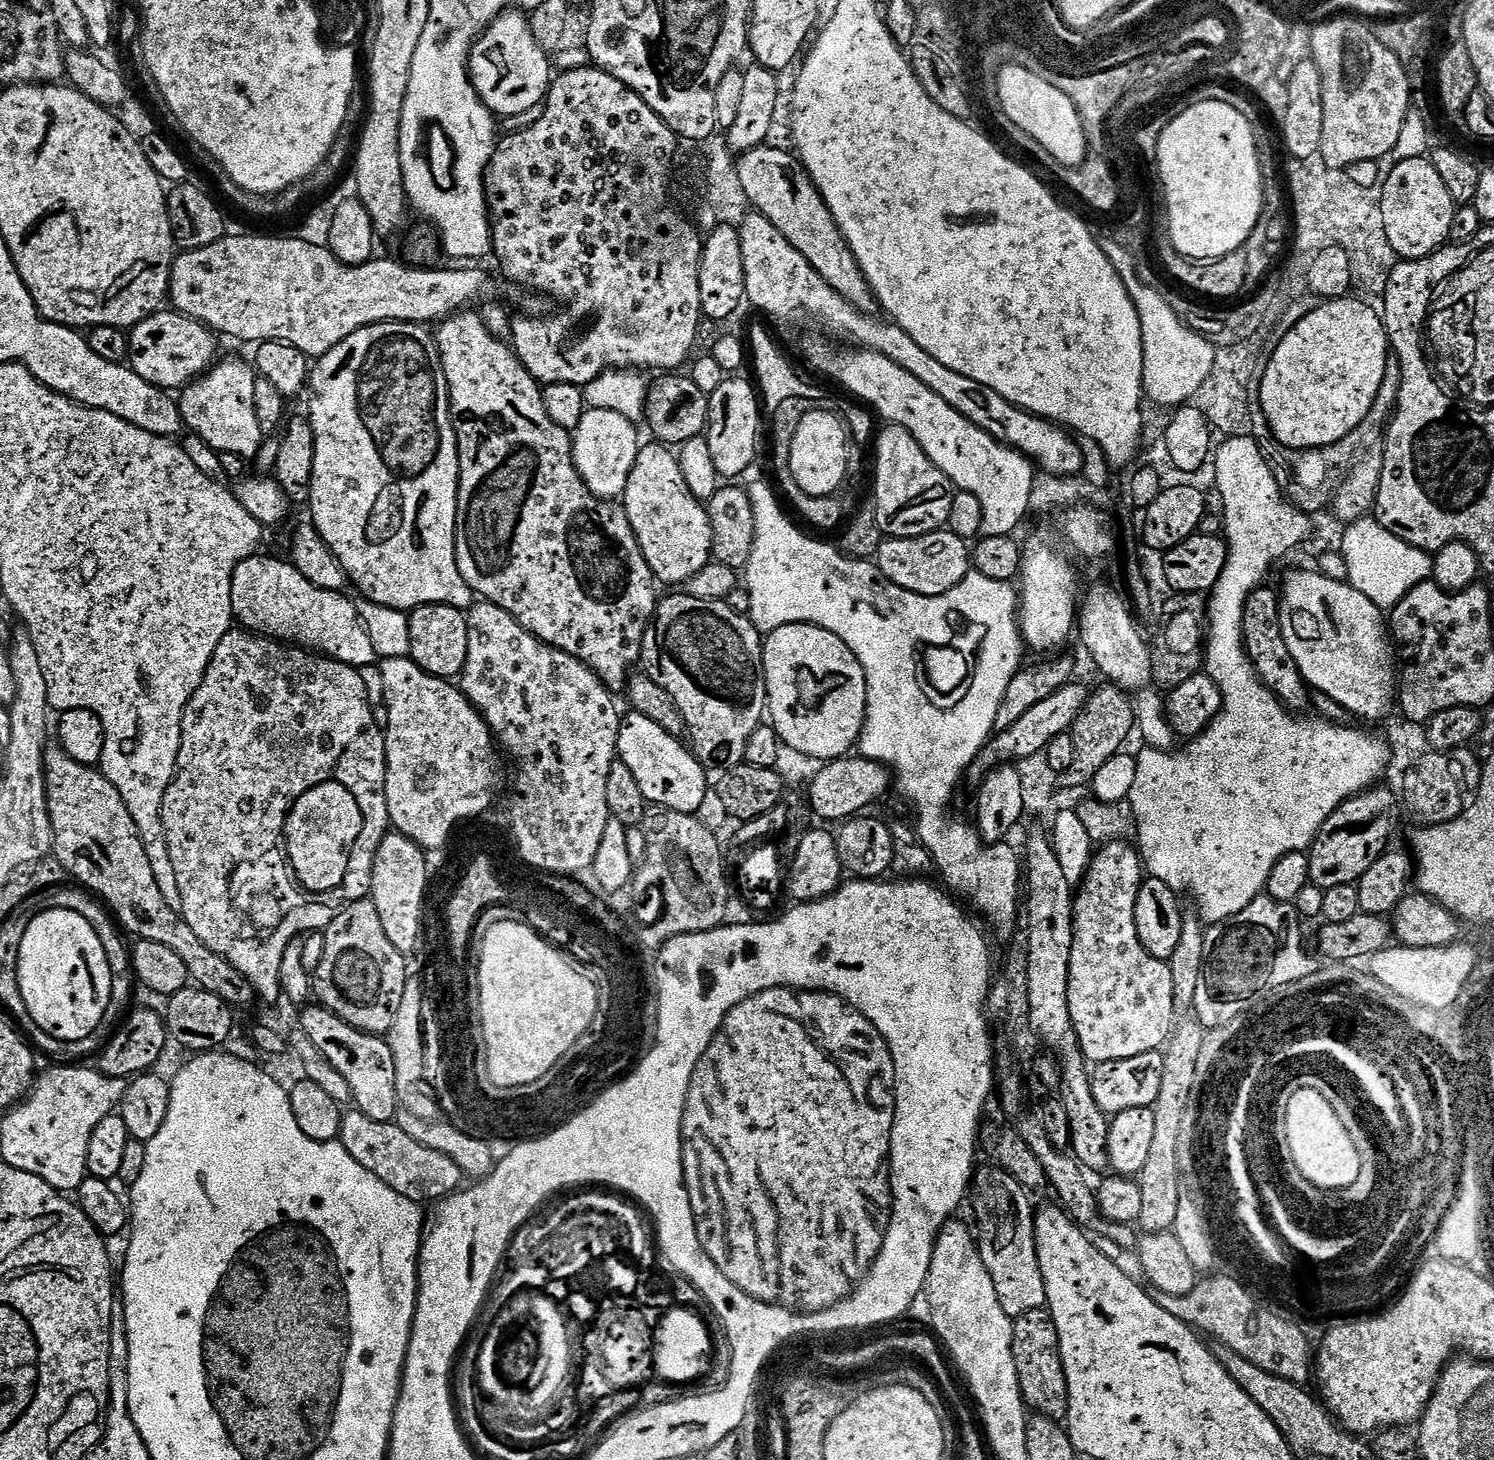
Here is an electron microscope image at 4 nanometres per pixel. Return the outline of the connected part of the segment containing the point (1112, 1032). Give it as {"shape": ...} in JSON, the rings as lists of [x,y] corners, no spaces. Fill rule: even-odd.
{"shape":[[[1115,840],[1095,849],[1088,872],[1079,883],[1072,902],[1074,946],[1070,950],[1070,1018],[1084,1059],[1093,1065],[1118,1062],[1122,1058],[1138,1058],[1138,1054],[1163,1049],[1177,1019],[1169,965],[1154,958],[1154,954],[1150,954],[1138,938],[1136,903],[1138,890],[1145,879],[1146,869],[1139,851],[1131,843]]]}

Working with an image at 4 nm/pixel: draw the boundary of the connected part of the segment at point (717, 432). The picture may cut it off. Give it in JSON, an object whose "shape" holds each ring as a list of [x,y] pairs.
{"shape":[[[736,374],[726,378],[718,390],[710,393],[706,439],[710,446],[710,458],[714,458],[714,470],[725,481],[735,481],[756,460],[756,447],[760,444],[760,414],[762,401],[757,385],[751,379],[743,380]]]}

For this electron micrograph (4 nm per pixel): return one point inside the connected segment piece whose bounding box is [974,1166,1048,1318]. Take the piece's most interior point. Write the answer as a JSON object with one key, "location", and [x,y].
{"location":[1012,1260]}

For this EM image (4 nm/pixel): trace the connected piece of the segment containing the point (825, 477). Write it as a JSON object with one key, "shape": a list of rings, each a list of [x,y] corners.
{"shape":[[[811,412],[798,424],[790,446],[790,470],[794,482],[811,496],[831,496],[845,487],[844,479],[848,476],[848,440],[850,432],[839,420],[836,412]]]}

